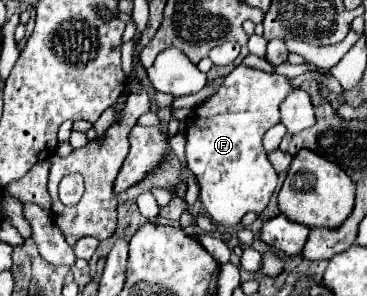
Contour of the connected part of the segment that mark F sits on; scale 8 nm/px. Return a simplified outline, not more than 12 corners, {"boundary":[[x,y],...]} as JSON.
{"boundary":[[238,65],[186,121],[210,219],[234,227],[276,187],[262,137],[294,87]]}

